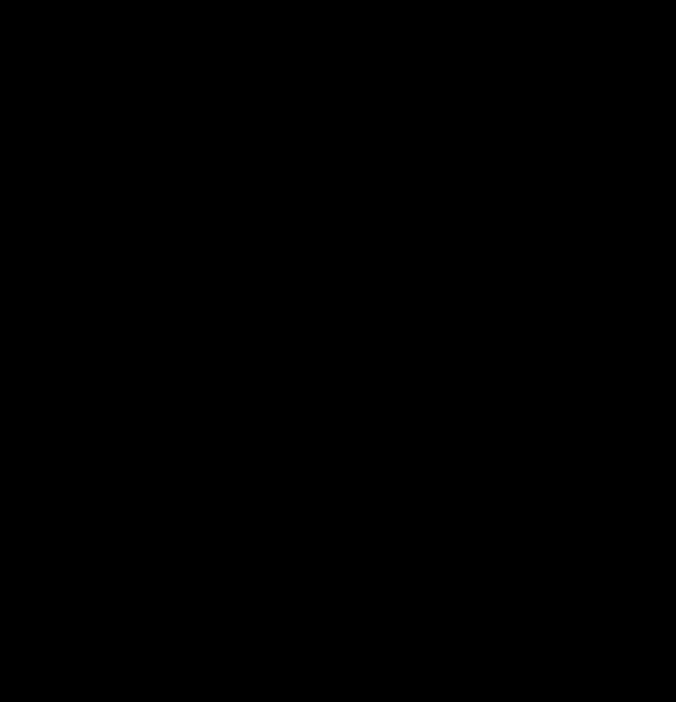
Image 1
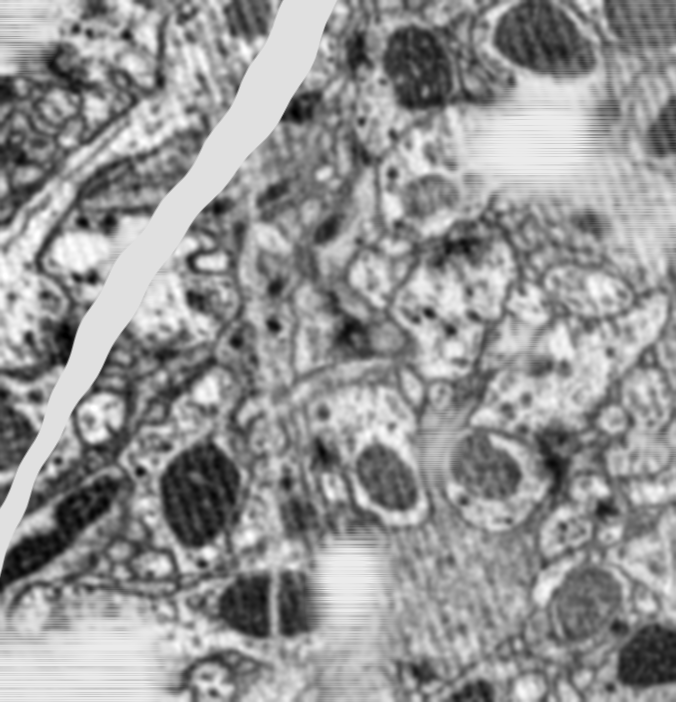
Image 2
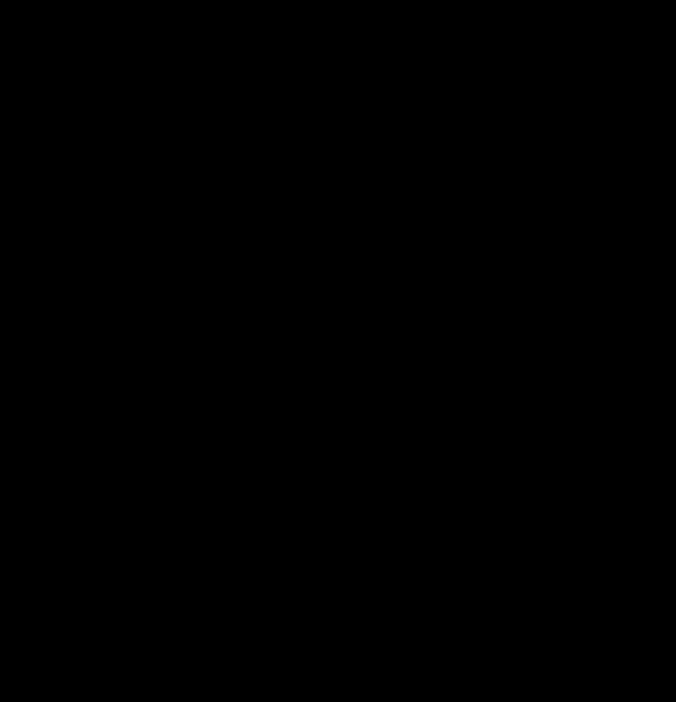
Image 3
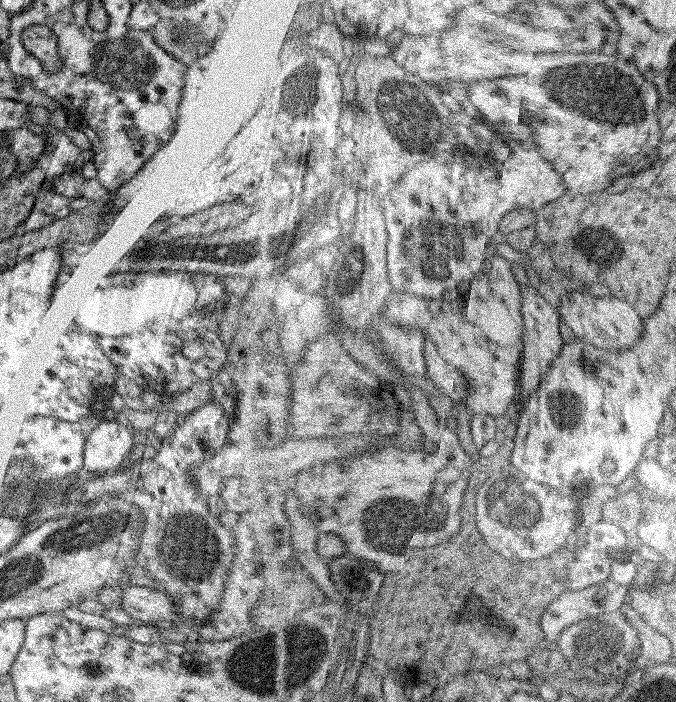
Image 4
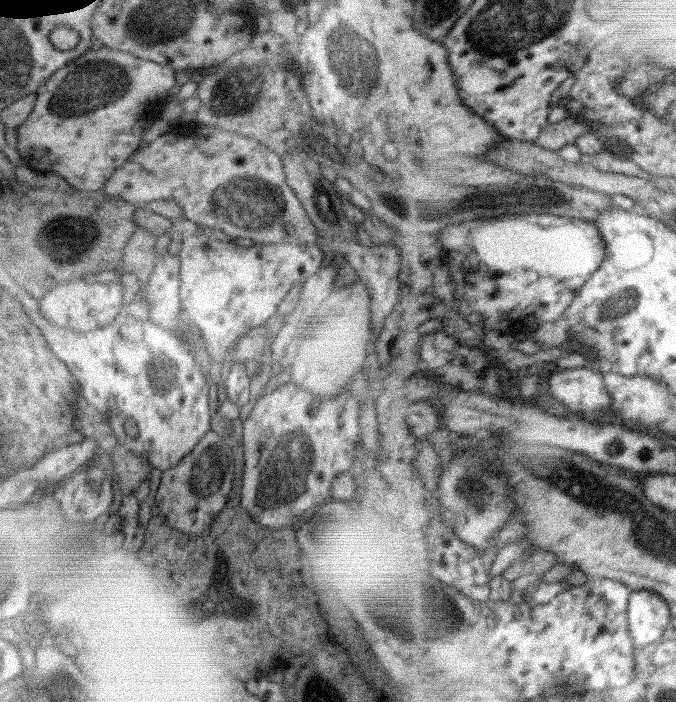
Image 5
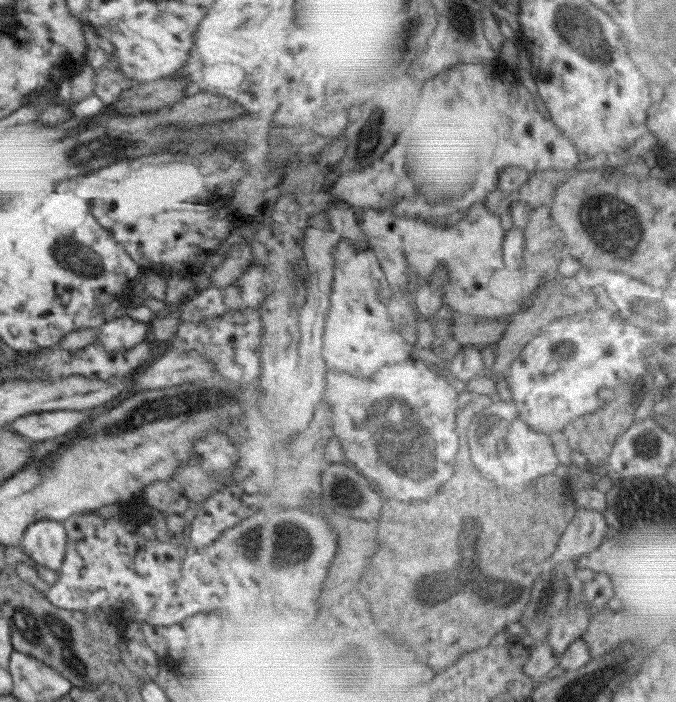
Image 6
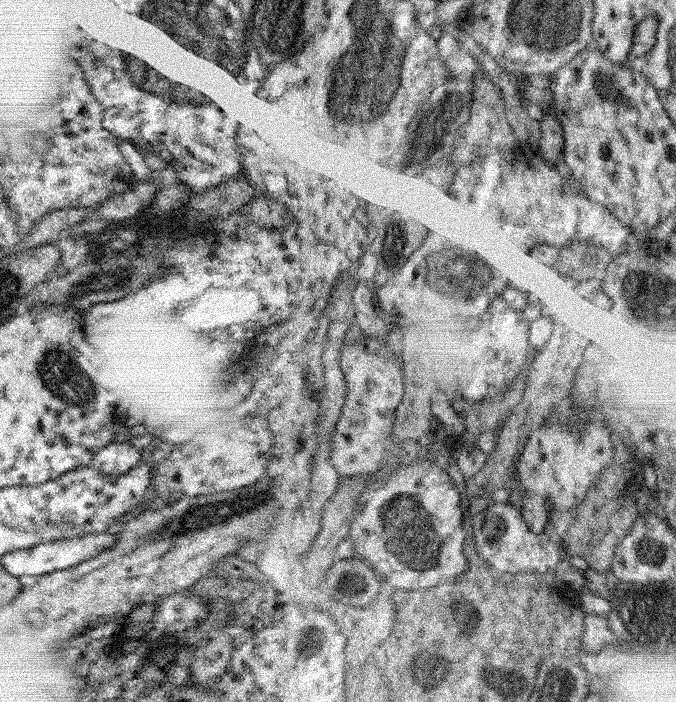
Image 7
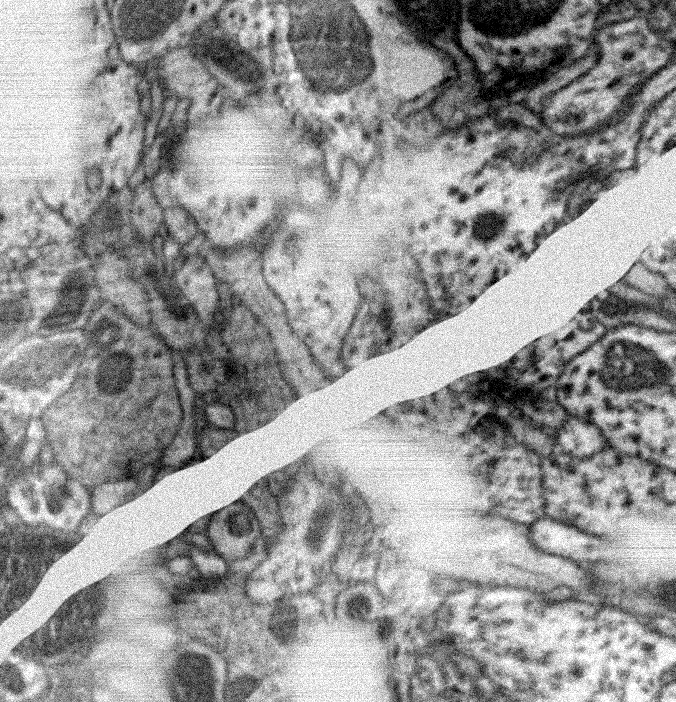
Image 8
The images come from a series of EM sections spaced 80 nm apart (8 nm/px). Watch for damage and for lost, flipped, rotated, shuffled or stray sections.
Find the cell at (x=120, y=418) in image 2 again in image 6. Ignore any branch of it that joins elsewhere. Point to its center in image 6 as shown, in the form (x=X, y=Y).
(x=118, y=334)

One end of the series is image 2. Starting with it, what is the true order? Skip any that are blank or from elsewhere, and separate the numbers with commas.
2, 4, 5, 6, 7, 8

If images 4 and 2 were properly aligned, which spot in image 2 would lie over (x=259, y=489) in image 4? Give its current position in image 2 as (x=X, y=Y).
(x=275, y=426)

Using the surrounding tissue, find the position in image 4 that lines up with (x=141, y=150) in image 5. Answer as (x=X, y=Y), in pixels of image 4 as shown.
(x=534, y=155)

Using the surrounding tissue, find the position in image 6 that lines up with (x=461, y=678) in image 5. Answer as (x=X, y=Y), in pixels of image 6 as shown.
(x=221, y=605)

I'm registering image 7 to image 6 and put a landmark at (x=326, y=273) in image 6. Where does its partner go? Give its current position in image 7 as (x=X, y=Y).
(x=338, y=385)

